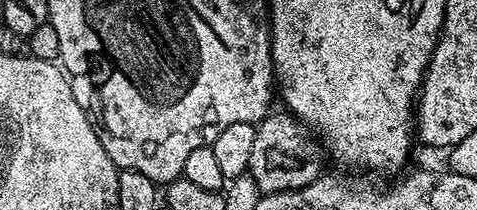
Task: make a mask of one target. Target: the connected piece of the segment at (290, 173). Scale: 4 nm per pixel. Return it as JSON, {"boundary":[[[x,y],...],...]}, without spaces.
{"boundary":[[[272,111],[259,122],[253,135],[253,151],[249,155],[247,173],[259,188],[260,194],[293,191],[311,185],[324,172],[325,153],[320,142],[306,125],[290,112]]]}

